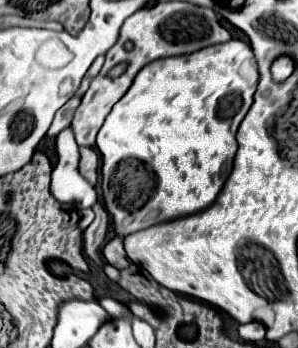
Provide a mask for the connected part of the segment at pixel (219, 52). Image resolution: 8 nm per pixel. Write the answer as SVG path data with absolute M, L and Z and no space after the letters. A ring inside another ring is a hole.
M238 39L184 57L158 59L136 75L132 87L114 105L96 137L96 147L102 155L104 205L116 227L116 237L102 249L102 255L110 265L116 269L128 267L128 257L122 247L124 233L182 219L200 213L214 203L232 171L232 161L238 149L236 131L254 103L252 97L256 85L258 69L252 49Z

